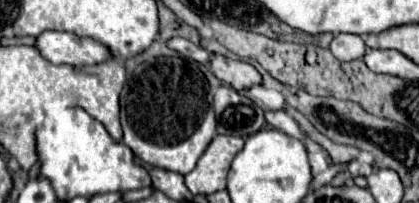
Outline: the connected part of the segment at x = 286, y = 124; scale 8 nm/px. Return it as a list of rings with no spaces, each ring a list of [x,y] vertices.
[[[281,110],[281,112],[267,112],[267,114],[265,114],[265,120],[267,120],[273,128],[285,132],[287,136],[293,136],[293,138],[297,138],[297,140],[303,140],[303,132],[301,132],[299,124],[297,124],[287,112],[283,112],[283,110]]]

